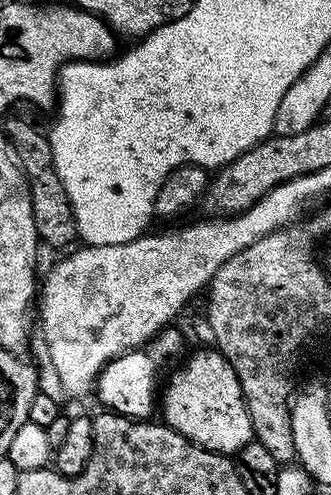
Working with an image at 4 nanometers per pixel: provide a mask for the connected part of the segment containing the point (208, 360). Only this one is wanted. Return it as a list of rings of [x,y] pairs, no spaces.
[[[215,348],[198,350],[181,369],[173,371],[168,386],[165,389],[163,386],[162,405],[163,401],[163,420],[174,432],[181,433],[187,441],[201,445],[204,449],[225,455],[235,455],[247,441],[253,440],[254,434],[250,415],[244,402],[242,387],[238,383],[238,375],[234,371],[234,367],[230,367],[230,363]]]

